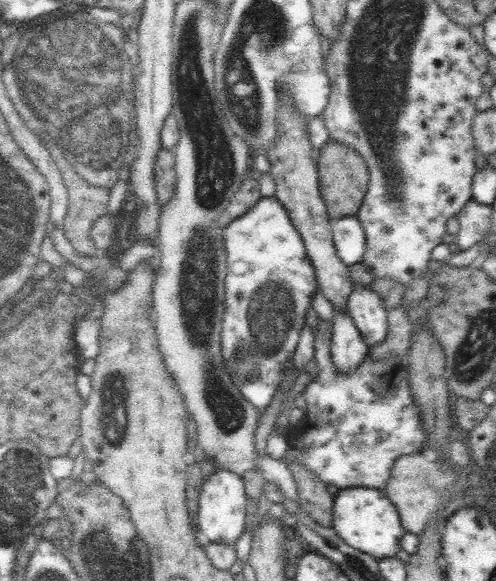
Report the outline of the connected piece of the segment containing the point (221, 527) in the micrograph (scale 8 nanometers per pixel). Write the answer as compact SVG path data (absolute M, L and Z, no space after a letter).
M215 466L215 473L203 481L199 497L198 524L210 543L227 543L236 545L246 527L245 510L247 510L244 480L230 470Z

